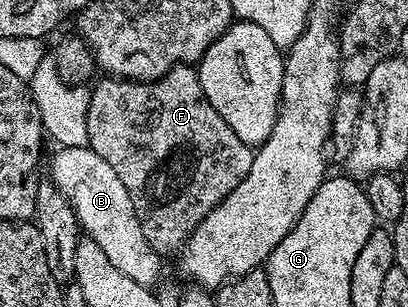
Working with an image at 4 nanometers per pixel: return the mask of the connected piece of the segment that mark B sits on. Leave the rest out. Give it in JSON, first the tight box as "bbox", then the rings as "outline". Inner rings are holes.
{"bbox":[49,145,163,287],"outline":[[[89,145],[80,148],[63,146],[57,152],[59,154],[50,162],[49,177],[54,187],[69,200],[85,237],[96,240],[96,244],[104,248],[104,256],[112,268],[120,268],[120,272],[136,280],[136,284],[157,287],[163,259],[144,237],[136,208],[132,208],[132,196],[128,196],[128,188],[124,188],[120,176],[116,176],[116,168],[112,168],[104,156],[96,156]]]}

